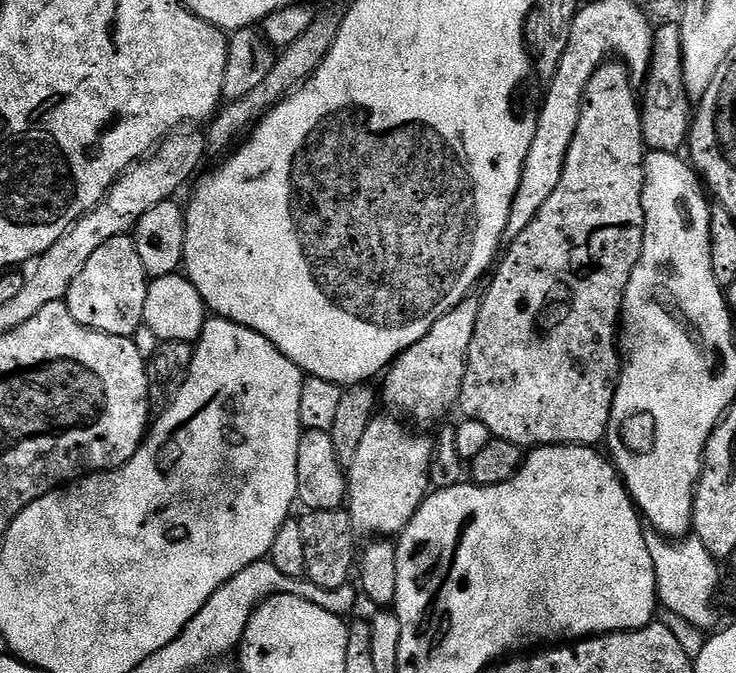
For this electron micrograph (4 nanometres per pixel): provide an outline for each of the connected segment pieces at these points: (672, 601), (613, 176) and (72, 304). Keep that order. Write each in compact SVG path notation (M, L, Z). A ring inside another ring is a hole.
M655 530L647 531L644 536L655 566L657 599L661 607L670 610L668 612L673 617L681 618L704 632L715 629L714 600L720 584L715 555L695 536L669 540Z
M605 62L602 66L598 66L598 70L594 70L584 91L584 101L578 118L578 130L574 130L574 142L570 142L570 150L566 154L562 182L558 182L554 194L550 194L550 199L542 205L542 210L538 210L538 214L534 214L534 222L530 222L530 226L526 226L526 230L522 230L522 234L518 234L518 238L507 245L508 253L506 253L506 248L491 273L492 281L490 281L491 276L487 281L488 289L482 292L480 313L478 322L474 326L474 338L470 342L468 361L460 387L458 408L464 411L463 415L467 419L482 422L482 426L486 426L486 430L490 430L490 434L495 439L514 442L519 448L525 450L545 448L551 444L596 446L599 445L599 440L601 443L608 434L610 410L614 402L616 387L620 381L622 352L618 347L618 329L622 324L624 295L626 286L630 282L630 274L634 270L634 266L638 266L638 258L642 254L642 242L644 241L642 190L644 189L646 145L640 121L642 104L638 99L638 92L632 89L632 83L634 83L634 77L623 63Z
M131 235L110 238L110 242L102 242L102 246L90 254L86 266L82 266L82 274L70 282L66 303L70 314L82 326L111 336L132 338L144 324L149 283L150 278L142 266L142 258L138 258L135 239Z

